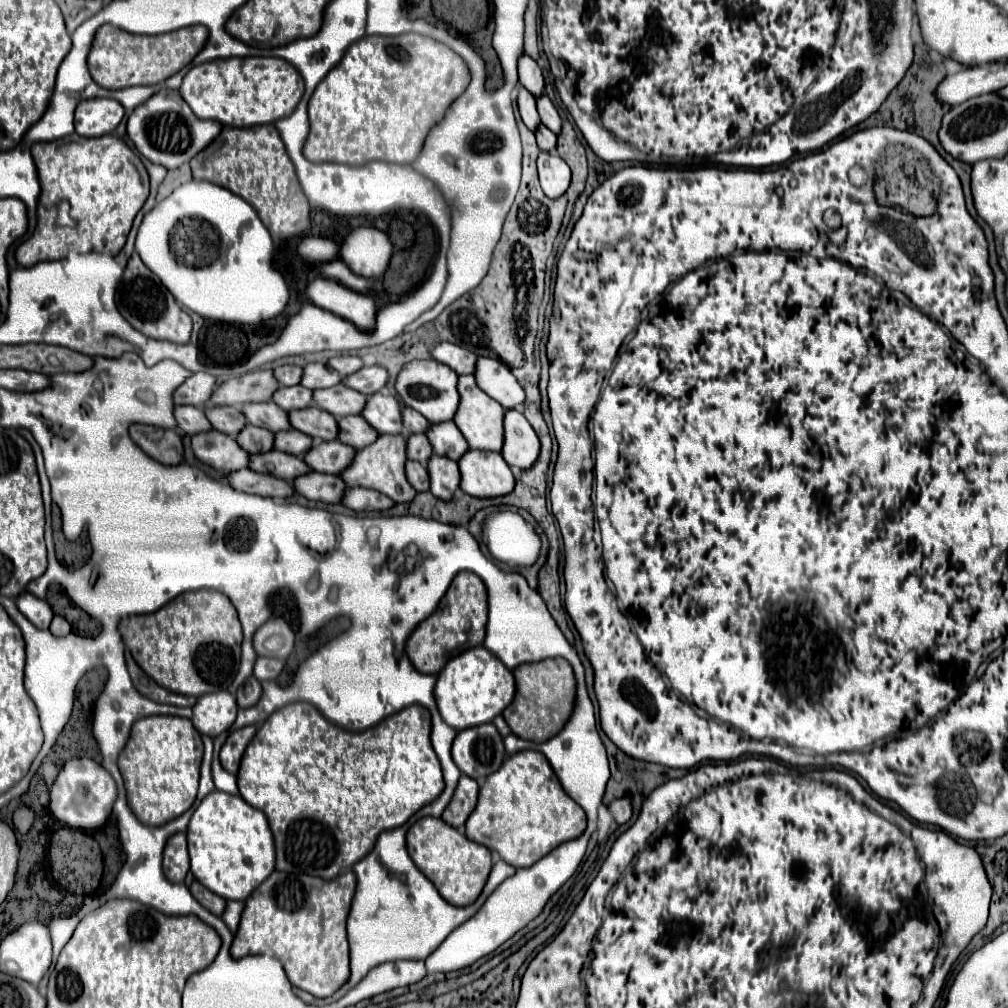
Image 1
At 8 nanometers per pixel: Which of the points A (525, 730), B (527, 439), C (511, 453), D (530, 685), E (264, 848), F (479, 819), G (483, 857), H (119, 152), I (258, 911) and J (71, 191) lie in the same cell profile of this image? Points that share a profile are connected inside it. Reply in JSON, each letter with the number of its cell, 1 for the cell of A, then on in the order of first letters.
{"A":1,"B":2,"C":2,"D":1,"E":3,"F":4,"G":5,"H":6,"I":7,"J":6}

